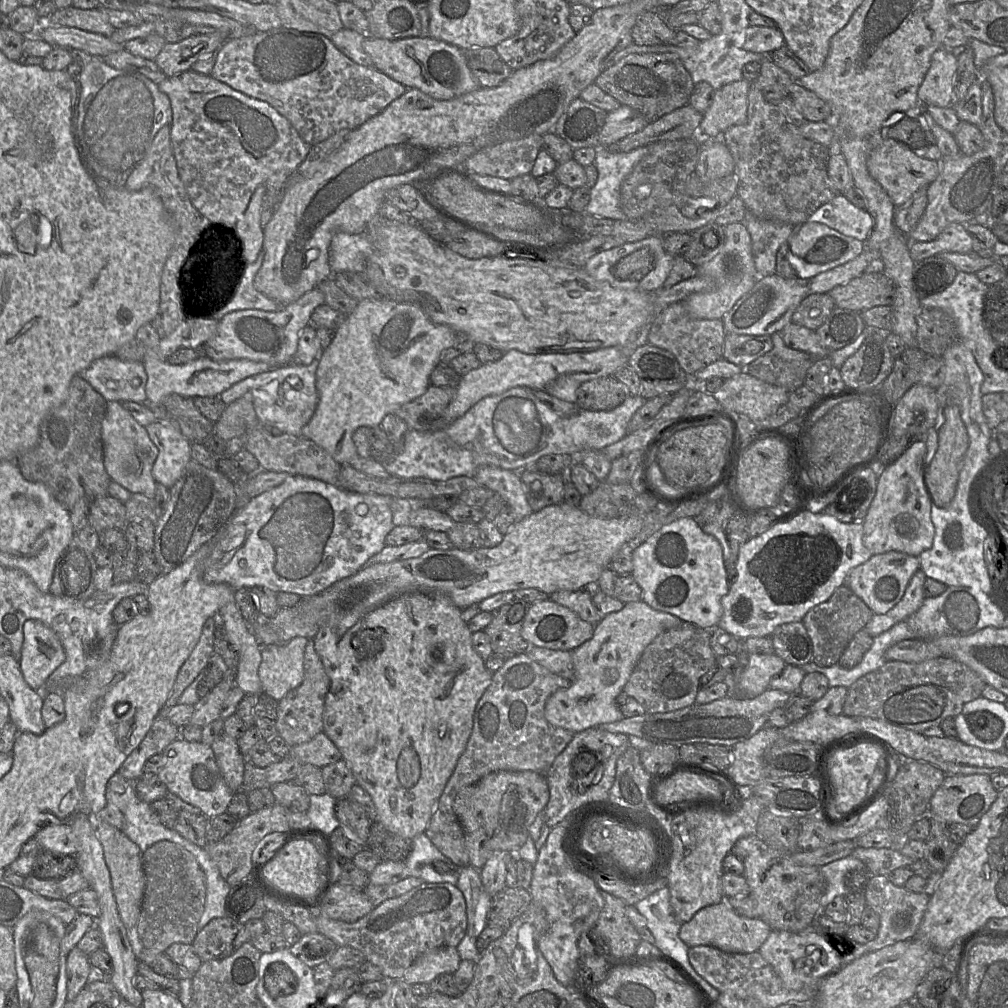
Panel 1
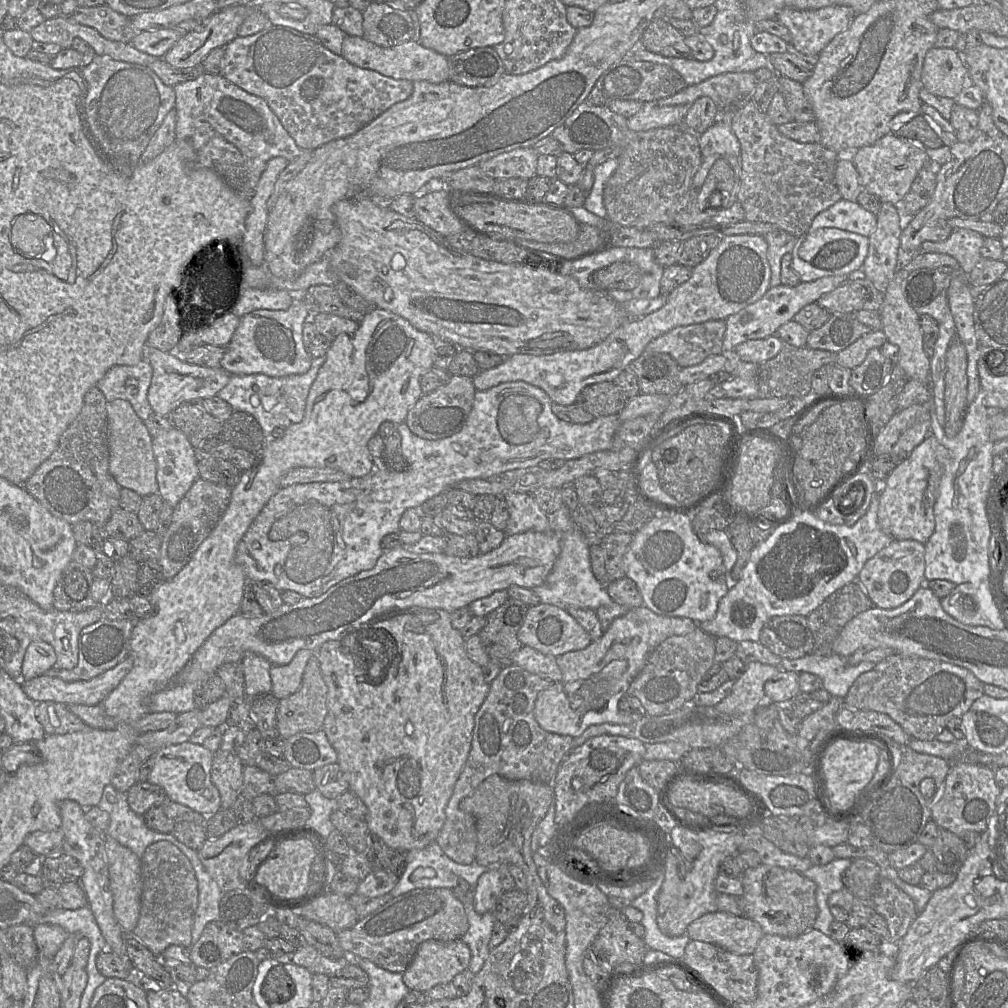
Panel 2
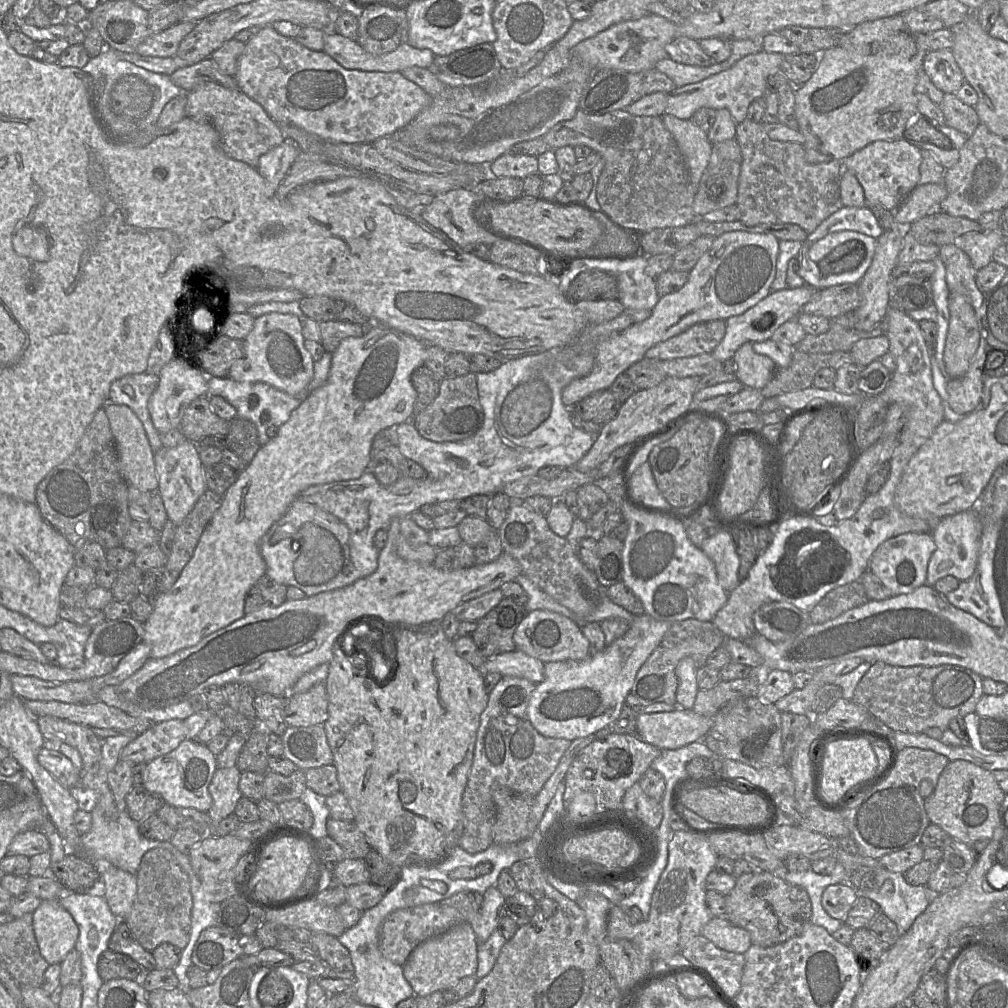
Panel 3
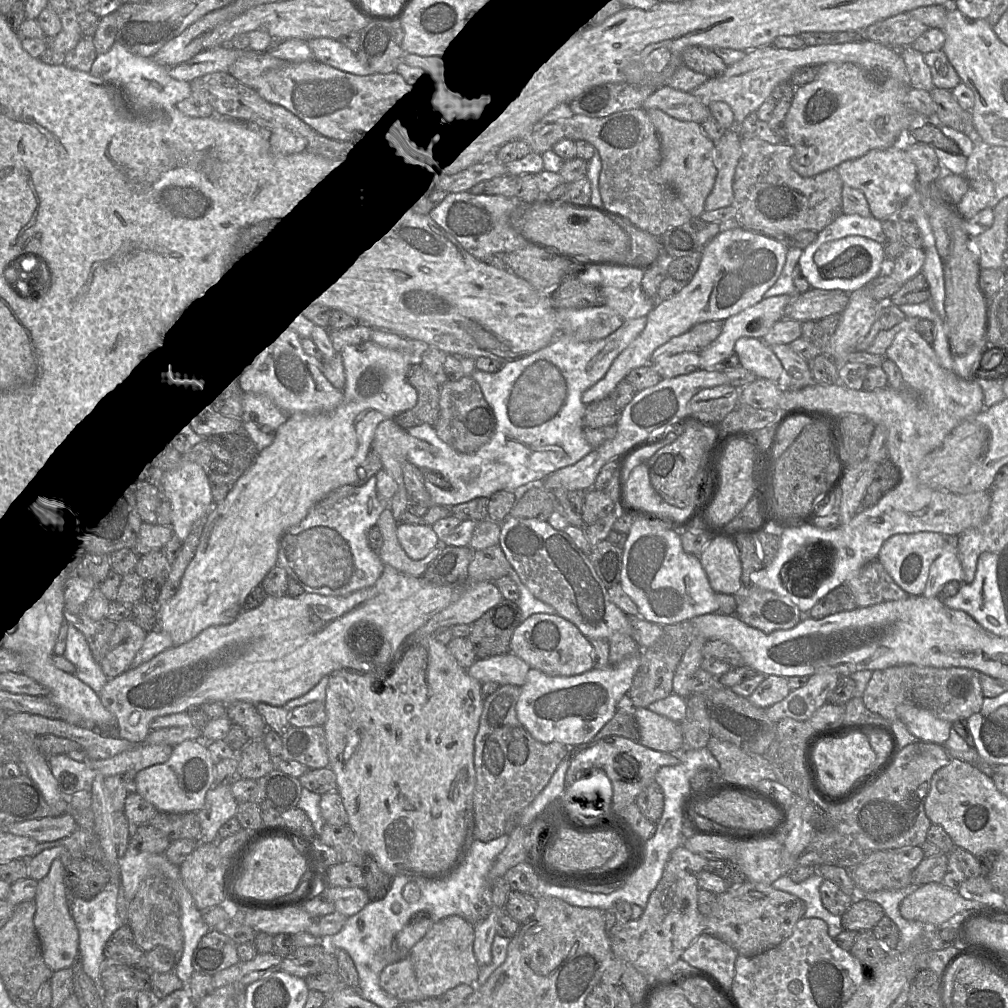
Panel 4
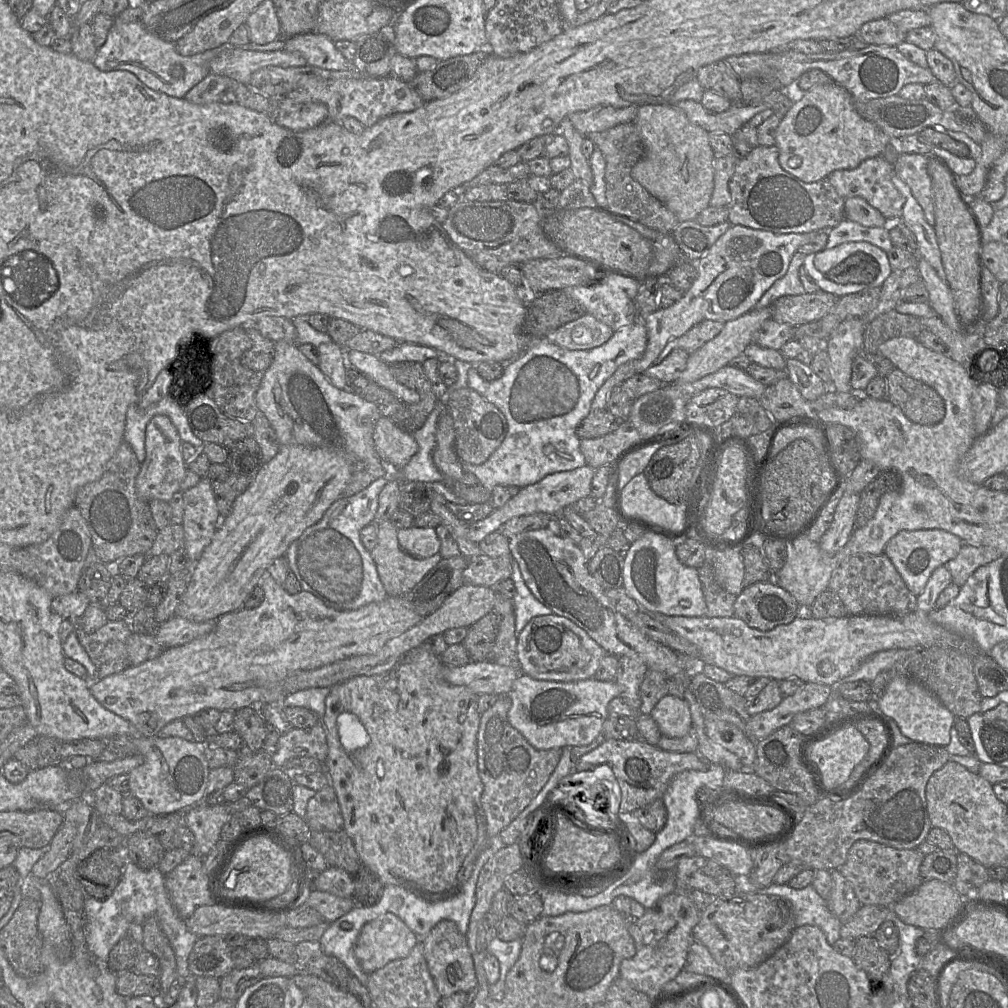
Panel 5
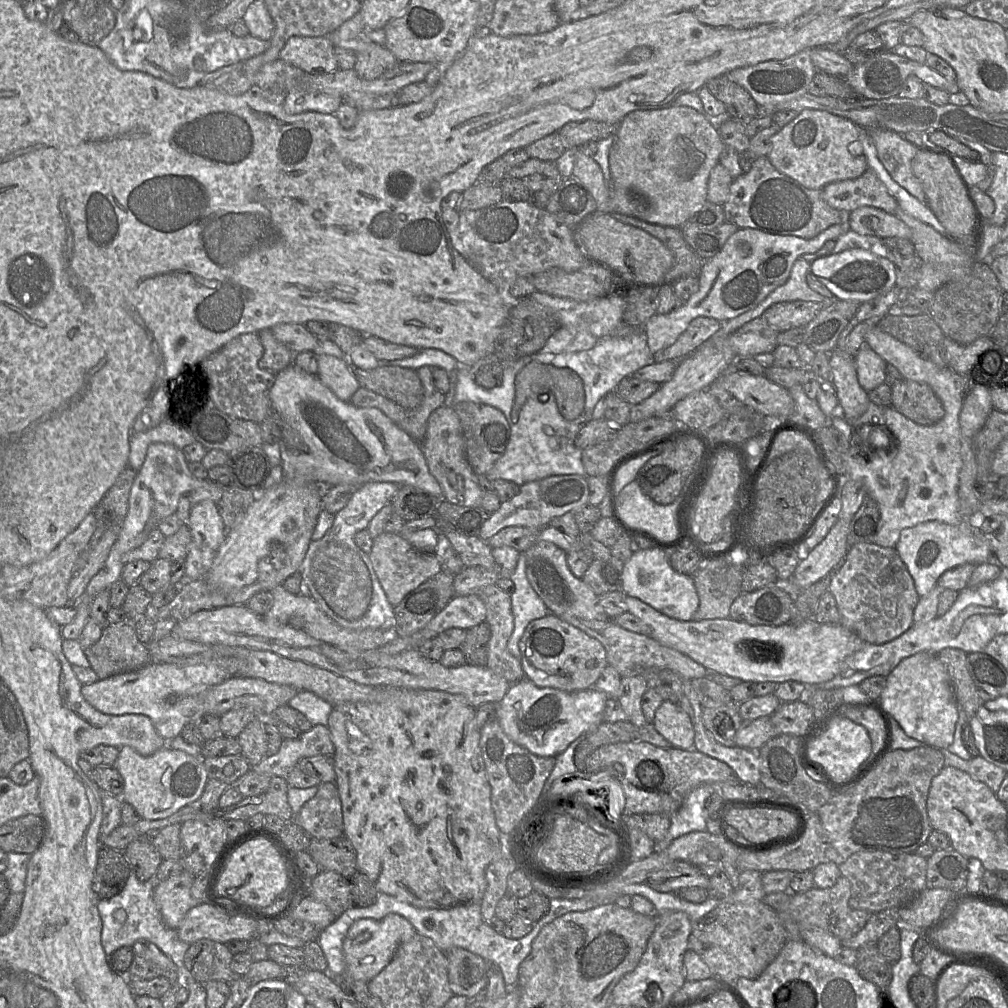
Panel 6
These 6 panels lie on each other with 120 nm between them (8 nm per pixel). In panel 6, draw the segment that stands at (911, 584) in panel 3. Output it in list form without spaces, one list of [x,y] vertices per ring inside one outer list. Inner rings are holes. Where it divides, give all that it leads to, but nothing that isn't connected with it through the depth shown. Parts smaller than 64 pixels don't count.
[[[932,520],[919,523],[901,531],[896,551],[913,577],[919,597],[927,595],[940,576],[947,570],[965,563],[975,565],[996,562],[989,544],[975,536],[966,523],[950,525]]]

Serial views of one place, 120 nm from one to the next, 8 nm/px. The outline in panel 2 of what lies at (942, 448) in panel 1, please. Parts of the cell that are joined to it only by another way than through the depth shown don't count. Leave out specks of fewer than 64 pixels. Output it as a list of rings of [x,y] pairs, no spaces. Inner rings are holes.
[[[956,337],[946,352],[944,431],[954,438],[961,430],[967,410],[967,351]]]

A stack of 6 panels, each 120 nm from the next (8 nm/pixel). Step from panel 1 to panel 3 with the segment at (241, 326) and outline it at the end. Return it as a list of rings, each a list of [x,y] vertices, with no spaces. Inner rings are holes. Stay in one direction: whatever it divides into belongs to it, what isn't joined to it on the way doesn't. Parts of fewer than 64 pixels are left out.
[[[268,313],[255,319],[252,331],[243,340],[244,356],[236,360],[229,371],[229,376],[239,382],[266,383],[293,397],[306,398],[306,390],[314,375],[314,360],[305,348],[302,322],[293,314]]]

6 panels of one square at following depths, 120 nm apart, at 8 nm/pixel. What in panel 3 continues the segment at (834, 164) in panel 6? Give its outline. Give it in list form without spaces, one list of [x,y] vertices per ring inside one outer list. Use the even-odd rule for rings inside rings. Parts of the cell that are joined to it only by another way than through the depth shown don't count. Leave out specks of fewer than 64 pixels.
[[[901,14],[865,21],[849,29],[839,43],[826,50],[815,52],[819,55],[819,65],[811,78],[803,85],[796,87],[795,93],[795,114],[798,121],[798,130],[804,135],[805,158],[810,164],[829,162],[832,160],[844,160],[856,151],[876,141],[897,141],[904,139],[903,134],[907,126],[918,116],[916,107],[915,85],[918,75],[922,69],[923,60],[929,51],[928,34],[911,31],[905,24]]]

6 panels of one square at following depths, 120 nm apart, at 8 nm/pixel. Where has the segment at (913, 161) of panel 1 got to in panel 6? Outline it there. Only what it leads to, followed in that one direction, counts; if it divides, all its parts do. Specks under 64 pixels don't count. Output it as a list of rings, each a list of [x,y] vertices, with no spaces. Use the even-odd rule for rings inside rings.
[[[867,169],[860,177],[833,182],[822,189],[822,195],[826,203],[839,211],[851,212],[862,206],[872,206],[884,210],[890,214],[896,214],[899,204],[893,197],[885,184],[879,179],[876,173]]]

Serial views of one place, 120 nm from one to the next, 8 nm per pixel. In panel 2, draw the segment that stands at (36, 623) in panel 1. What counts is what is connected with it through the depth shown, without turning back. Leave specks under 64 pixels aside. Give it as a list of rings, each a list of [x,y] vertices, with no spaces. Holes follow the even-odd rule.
[[[44,641],[29,644],[22,664],[21,681],[30,680],[45,674],[56,663],[54,648]]]

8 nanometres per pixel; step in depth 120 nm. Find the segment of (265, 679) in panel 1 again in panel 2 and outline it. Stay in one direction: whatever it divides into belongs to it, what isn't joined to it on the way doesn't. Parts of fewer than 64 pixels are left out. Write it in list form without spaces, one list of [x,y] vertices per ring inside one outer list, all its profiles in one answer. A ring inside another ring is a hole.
[[[299,650],[290,663],[272,665],[269,673],[272,682],[271,694],[281,700],[295,693],[302,684],[303,673],[309,659],[314,655],[310,650]]]

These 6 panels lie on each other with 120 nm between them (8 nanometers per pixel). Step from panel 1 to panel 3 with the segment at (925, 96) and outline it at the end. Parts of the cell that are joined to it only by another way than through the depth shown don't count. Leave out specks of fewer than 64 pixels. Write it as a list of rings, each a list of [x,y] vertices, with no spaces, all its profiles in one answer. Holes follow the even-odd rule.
[[[929,50],[922,69],[936,88],[944,93],[955,94],[966,82],[951,50]]]

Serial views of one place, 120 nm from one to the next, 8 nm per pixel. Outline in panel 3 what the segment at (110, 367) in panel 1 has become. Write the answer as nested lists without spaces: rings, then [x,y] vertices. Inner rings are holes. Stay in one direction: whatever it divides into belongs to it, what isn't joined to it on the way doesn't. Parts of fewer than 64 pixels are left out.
[[[146,371],[140,374],[128,374],[111,384],[108,399],[114,404],[127,405],[134,411],[144,426],[154,453],[164,447],[148,410],[148,401],[158,385],[157,374]]]

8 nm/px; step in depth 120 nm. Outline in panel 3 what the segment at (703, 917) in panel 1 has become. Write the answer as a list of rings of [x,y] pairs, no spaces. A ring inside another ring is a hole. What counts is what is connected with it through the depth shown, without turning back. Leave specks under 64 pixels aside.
[[[713,917],[703,927],[701,935],[728,952],[744,954],[752,946],[749,932],[725,917]]]

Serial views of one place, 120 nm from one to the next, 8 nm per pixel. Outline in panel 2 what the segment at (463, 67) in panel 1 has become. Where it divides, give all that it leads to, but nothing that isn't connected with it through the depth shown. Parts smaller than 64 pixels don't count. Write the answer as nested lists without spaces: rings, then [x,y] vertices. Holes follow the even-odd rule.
[[[347,35],[342,43],[341,56],[357,67],[374,70],[394,79],[406,79],[412,82],[424,80],[436,84],[449,80],[448,57],[424,47],[413,39],[385,48],[364,37]]]

